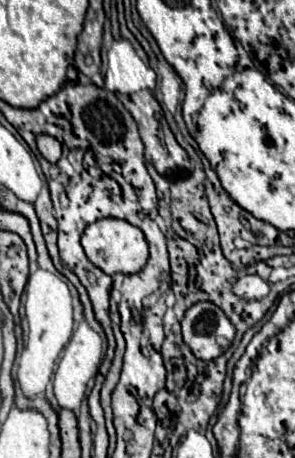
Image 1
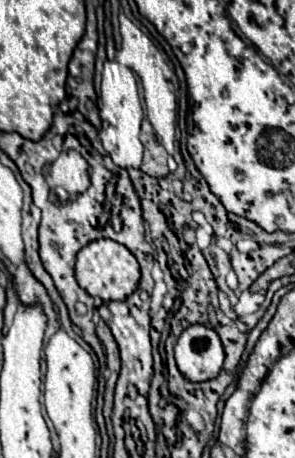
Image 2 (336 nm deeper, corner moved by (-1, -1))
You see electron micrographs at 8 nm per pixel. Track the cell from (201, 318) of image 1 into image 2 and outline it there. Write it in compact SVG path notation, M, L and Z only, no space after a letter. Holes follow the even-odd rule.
M194 324L180 334L174 354L178 370L190 382L216 378L224 362L224 348L218 334L202 324Z

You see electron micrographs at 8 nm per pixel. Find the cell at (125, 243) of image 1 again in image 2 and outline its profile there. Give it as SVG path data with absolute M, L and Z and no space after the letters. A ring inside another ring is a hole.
M96 240L90 242L86 248L82 248L76 256L76 280L78 284L94 298L102 298L104 302L120 302L126 300L136 288L140 280L140 266L138 260L132 256L132 252L114 242L114 240Z

